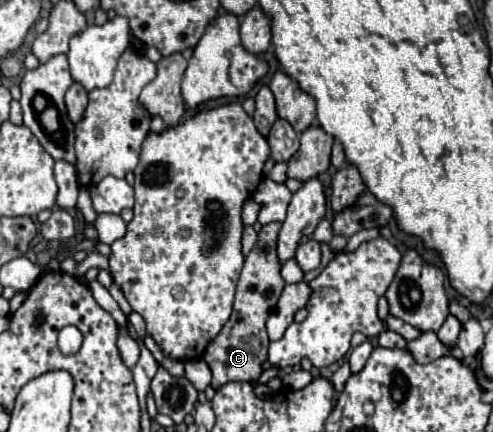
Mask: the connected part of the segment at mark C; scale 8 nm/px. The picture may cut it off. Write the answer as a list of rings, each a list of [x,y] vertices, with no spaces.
[[[271,222],[265,224],[259,232],[257,244],[245,258],[245,266],[241,270],[239,282],[237,282],[237,296],[233,304],[233,314],[223,326],[223,330],[217,334],[217,338],[207,346],[205,350],[205,360],[213,372],[213,382],[211,386],[217,390],[223,384],[235,380],[235,382],[257,382],[261,376],[261,364],[267,360],[267,332],[265,332],[265,322],[275,308],[281,290],[285,286],[279,270],[281,264],[277,260],[277,234],[279,234],[281,224]]]

